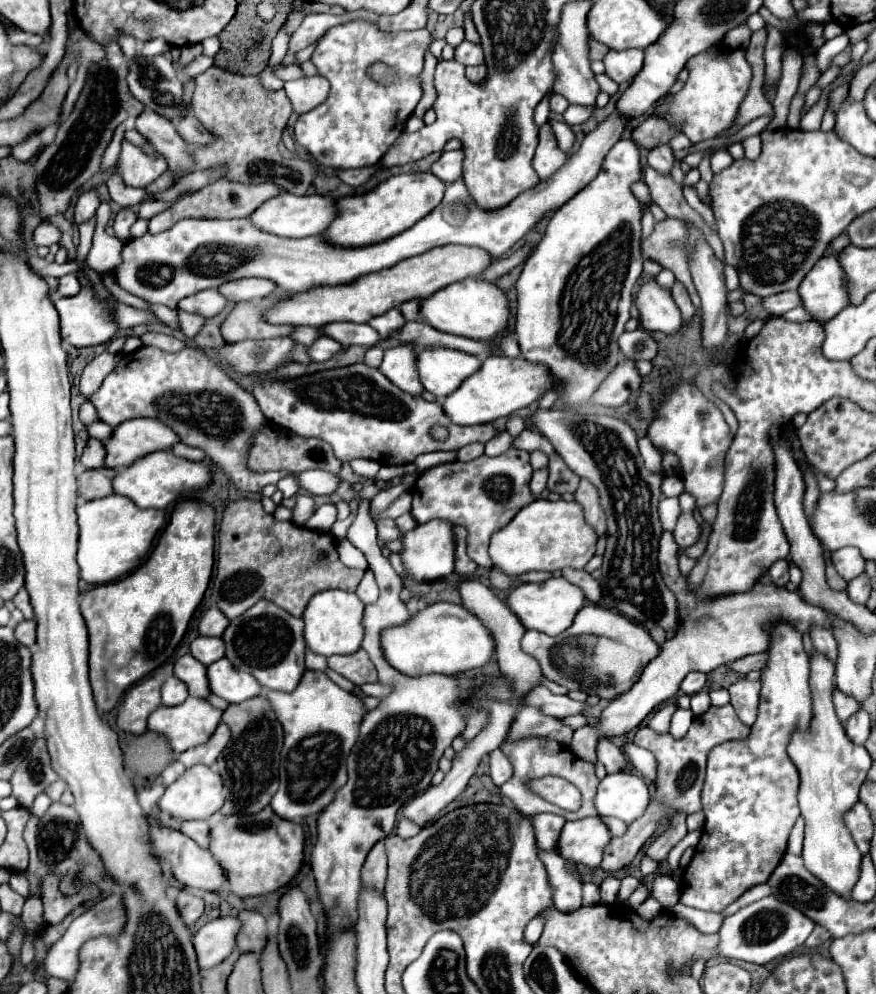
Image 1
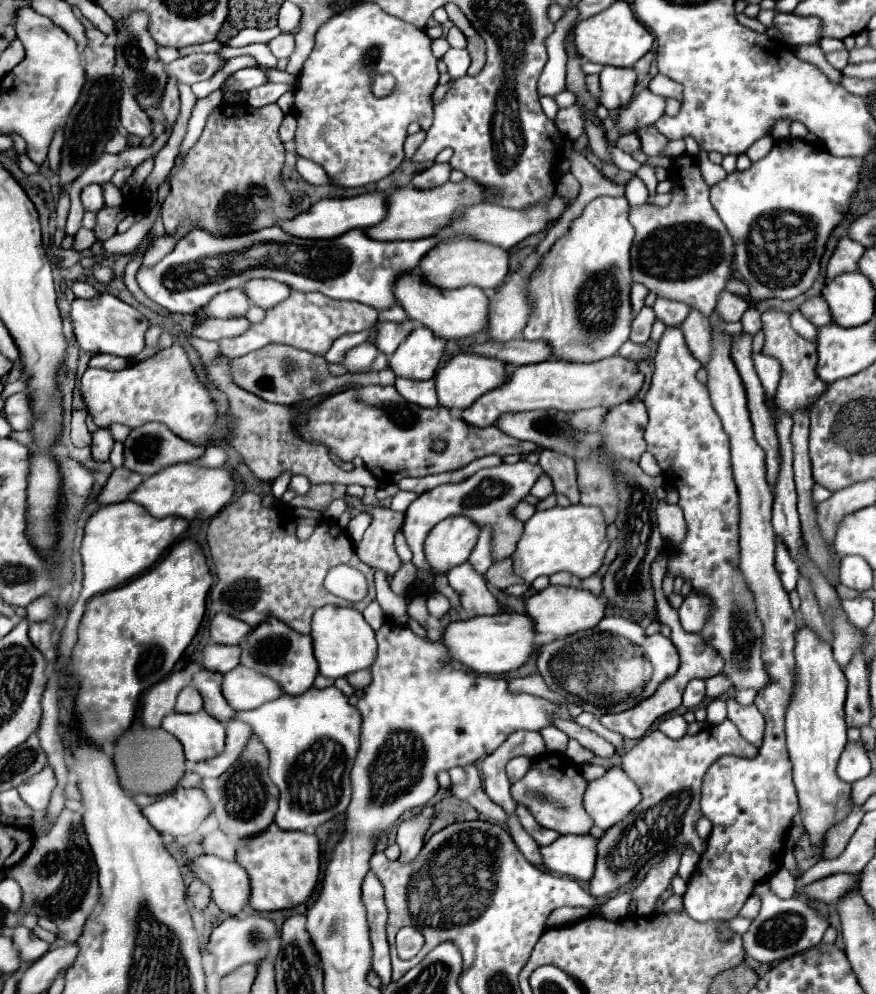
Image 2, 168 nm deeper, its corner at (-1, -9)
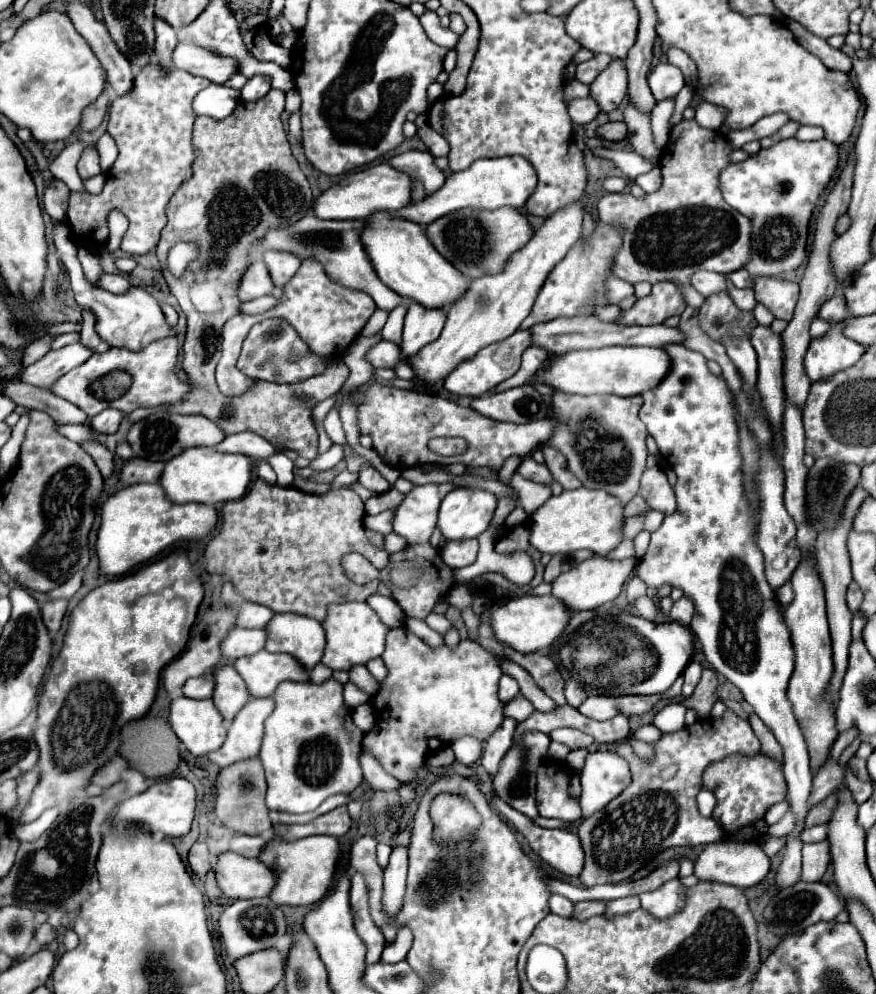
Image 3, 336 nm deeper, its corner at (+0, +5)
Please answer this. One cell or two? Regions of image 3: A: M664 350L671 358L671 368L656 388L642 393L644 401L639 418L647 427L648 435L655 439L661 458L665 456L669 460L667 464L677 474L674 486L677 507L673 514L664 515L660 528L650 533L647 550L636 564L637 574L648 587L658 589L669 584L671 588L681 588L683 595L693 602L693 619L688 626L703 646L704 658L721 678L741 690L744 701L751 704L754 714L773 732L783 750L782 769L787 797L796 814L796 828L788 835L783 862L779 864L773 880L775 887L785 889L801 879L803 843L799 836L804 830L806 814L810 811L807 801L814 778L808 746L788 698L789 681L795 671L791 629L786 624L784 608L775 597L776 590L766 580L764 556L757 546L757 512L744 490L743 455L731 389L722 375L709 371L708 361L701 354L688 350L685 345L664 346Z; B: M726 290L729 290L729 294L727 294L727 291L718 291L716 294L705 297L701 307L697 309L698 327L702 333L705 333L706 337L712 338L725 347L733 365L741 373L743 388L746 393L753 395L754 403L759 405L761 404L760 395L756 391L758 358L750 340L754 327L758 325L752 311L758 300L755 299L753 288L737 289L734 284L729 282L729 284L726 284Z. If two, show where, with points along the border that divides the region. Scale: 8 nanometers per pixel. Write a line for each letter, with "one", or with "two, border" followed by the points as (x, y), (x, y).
A: one
B: two, border (729, 294), (730, 299), (740, 309), (751, 311)

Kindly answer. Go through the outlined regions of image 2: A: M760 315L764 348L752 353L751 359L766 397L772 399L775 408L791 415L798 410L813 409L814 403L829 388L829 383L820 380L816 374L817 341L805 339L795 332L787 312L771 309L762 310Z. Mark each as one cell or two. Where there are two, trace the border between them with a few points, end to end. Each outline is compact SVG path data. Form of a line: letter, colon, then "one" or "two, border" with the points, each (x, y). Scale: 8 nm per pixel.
A: two, border (760, 353), (773, 357), (780, 365), (780, 376), (772, 399)

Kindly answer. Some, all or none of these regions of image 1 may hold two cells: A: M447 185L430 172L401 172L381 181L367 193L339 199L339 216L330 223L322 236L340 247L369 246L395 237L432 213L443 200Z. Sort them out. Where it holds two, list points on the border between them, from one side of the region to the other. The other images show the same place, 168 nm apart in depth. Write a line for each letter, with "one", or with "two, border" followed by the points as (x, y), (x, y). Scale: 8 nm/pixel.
A: one

